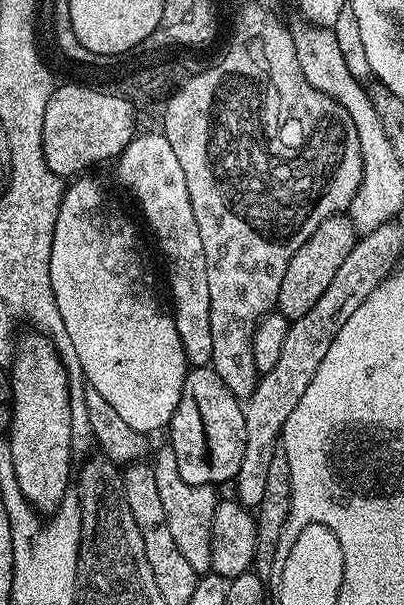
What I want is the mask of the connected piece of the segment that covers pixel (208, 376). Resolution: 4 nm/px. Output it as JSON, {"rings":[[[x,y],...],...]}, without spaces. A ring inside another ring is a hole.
{"rings":[[[192,367],[183,380],[181,398],[169,425],[169,446],[175,455],[175,465],[185,482],[197,486],[220,486],[234,481],[245,454],[244,405],[221,382],[214,368]]]}

